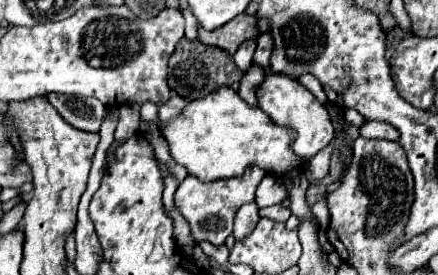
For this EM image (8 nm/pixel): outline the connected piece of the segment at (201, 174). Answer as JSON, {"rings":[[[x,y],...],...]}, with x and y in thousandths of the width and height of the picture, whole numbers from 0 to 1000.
{"rings":[[[498,324],[461,367],[438,367],[425,411],[402,440],[384,440],[370,462],[370,491],[388,527],[388,556],[402,593],[420,600],[425,622],[457,658],[493,658],[521,644],[553,644],[571,600],[589,600],[616,636],[653,636],[699,578],[685,578],[667,549],[676,484],[662,462],[626,447],[598,396],[566,382],[543,353],[534,324]]]}

